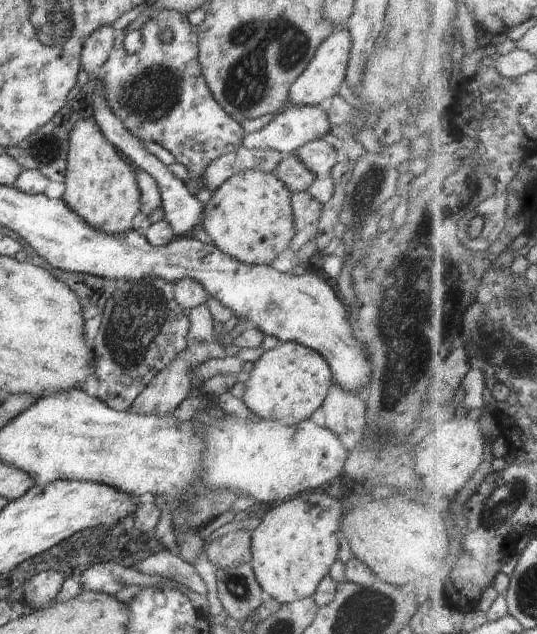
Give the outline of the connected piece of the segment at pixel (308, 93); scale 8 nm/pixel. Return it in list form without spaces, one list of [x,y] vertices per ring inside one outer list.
[[[347,28],[334,31],[324,42],[318,46],[312,60],[304,69],[304,72],[296,78],[290,86],[290,106],[320,106],[326,105],[340,88],[345,79],[349,54],[351,50],[351,36]]]

